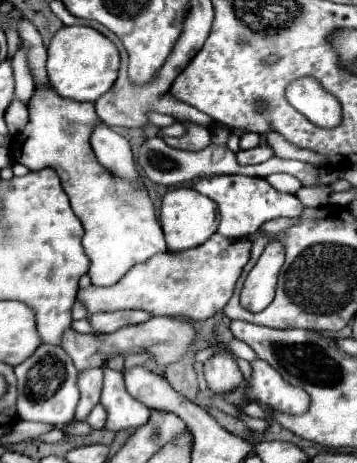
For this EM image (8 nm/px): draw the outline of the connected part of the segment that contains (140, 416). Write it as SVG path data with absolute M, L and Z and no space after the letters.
M104 369L104 387L100 405L106 409L108 419L104 429L108 431L124 431L130 427L140 427L148 421L150 411L140 401L132 399L124 387L124 379L120 371Z

